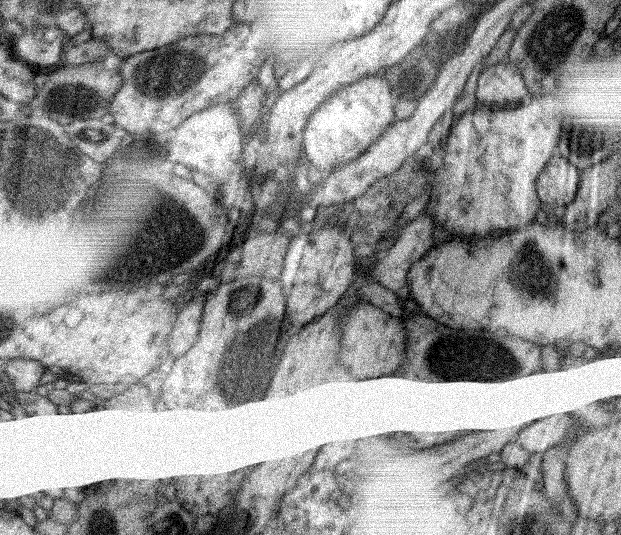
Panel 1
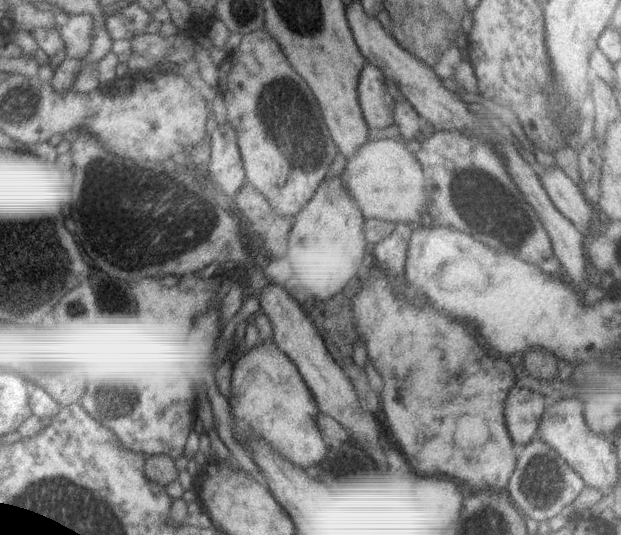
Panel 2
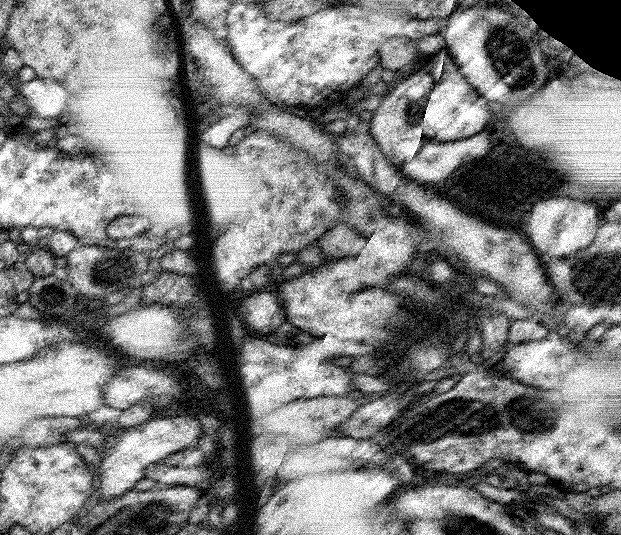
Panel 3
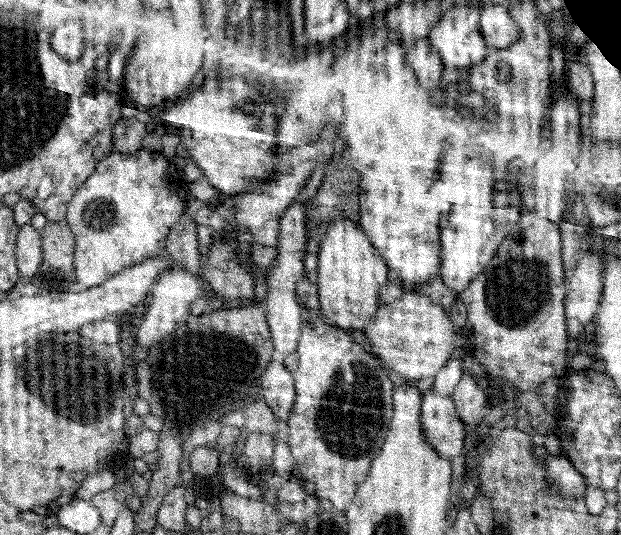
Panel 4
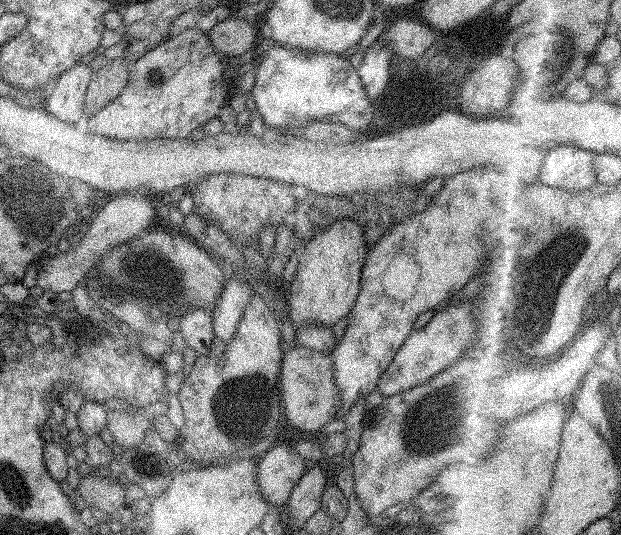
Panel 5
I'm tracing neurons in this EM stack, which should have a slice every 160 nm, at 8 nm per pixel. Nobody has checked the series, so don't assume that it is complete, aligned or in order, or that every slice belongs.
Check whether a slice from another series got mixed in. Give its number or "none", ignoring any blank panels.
none

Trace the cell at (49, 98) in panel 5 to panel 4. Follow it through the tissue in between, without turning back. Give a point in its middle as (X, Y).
(29, 251)

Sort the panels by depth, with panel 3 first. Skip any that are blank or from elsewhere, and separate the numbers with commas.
3, 5, 4, 2, 1

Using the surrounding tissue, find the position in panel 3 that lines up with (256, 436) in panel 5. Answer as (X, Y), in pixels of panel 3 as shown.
(193, 356)

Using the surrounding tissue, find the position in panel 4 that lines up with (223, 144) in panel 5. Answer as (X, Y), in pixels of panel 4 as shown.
(197, 223)

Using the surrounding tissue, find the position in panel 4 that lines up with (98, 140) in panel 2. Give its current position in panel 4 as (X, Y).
(181, 457)

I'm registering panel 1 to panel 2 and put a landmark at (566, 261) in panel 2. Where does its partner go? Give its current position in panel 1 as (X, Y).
(552, 352)

